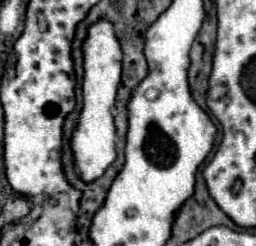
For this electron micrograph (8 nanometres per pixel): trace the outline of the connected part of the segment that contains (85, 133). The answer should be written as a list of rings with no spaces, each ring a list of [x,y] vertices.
[[[105,19],[89,27],[89,35],[83,45],[85,57],[85,79],[83,79],[83,113],[79,117],[77,129],[71,139],[71,149],[75,155],[77,169],[83,181],[93,181],[103,175],[103,171],[115,161],[115,123],[111,107],[115,105],[117,87],[121,81],[121,47],[115,37],[113,25]]]

